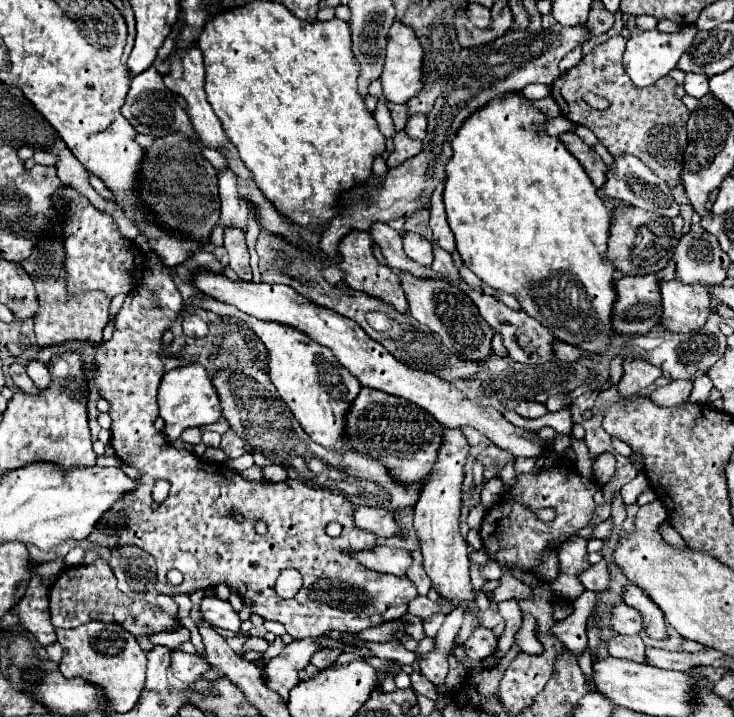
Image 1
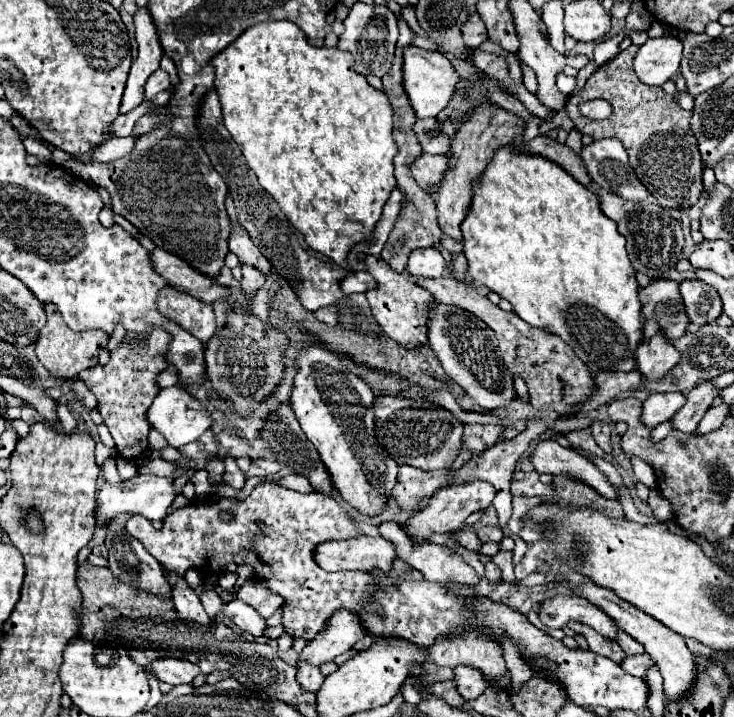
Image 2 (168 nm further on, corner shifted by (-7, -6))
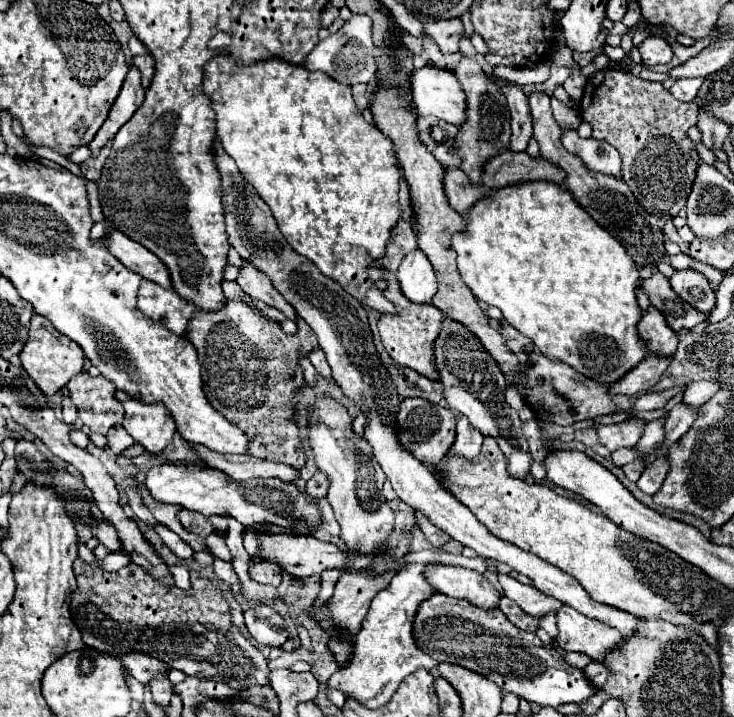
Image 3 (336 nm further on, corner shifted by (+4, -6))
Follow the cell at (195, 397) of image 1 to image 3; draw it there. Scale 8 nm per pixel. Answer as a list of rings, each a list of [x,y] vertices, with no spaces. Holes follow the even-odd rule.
[[[134,399],[122,401],[124,429],[132,435],[134,443],[142,445],[146,453],[156,455],[166,449],[176,433],[176,425],[168,411],[160,405],[144,405]]]

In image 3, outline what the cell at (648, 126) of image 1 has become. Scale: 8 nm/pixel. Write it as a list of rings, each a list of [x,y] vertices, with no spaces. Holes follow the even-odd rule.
[[[602,69],[588,77],[584,87],[584,95],[580,101],[580,115],[584,121],[592,125],[592,137],[600,141],[608,141],[614,145],[622,157],[622,179],[632,189],[634,197],[644,205],[644,209],[656,217],[676,217],[680,209],[686,205],[696,167],[698,153],[694,143],[688,139],[688,127],[696,125],[698,105],[676,101],[670,91],[666,91],[660,83],[650,83],[634,77],[630,71],[620,69]]]

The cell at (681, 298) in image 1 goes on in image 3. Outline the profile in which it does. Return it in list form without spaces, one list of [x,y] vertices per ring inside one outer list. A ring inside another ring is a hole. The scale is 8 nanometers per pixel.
[[[676,271],[670,277],[670,285],[676,293],[680,293],[680,297],[684,297],[684,301],[688,301],[690,305],[696,305],[696,309],[710,313],[716,305],[716,291],[710,285],[710,281],[698,273],[698,271]]]

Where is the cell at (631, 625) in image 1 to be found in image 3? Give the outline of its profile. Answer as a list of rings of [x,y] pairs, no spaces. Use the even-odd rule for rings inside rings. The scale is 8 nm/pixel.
[[[498,575],[498,583],[504,589],[504,597],[512,599],[514,603],[518,603],[522,607],[522,611],[526,611],[532,617],[544,617],[548,611],[552,609],[560,609],[560,601],[554,601],[552,597],[540,593],[536,587],[524,585],[520,581],[516,581],[510,575]]]

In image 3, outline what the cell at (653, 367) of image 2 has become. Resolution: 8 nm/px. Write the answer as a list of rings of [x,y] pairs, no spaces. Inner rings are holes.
[[[648,307],[646,315],[638,323],[640,335],[648,341],[650,353],[672,357],[678,347],[678,335],[668,327],[664,315],[656,307]]]

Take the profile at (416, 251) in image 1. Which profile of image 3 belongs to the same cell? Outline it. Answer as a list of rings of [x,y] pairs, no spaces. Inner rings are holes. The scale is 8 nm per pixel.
[[[418,249],[402,259],[396,277],[406,299],[412,303],[432,303],[432,297],[438,291],[436,273],[428,257],[424,257]]]

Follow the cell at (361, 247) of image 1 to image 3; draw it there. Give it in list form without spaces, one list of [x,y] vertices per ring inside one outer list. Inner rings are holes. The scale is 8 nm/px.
[[[386,269],[382,273],[384,273],[384,279],[388,281],[384,297],[388,297],[396,305],[396,309],[398,309],[398,315],[380,315],[378,329],[380,329],[380,339],[382,339],[384,349],[388,351],[388,355],[398,365],[406,365],[406,367],[426,375],[428,379],[440,381],[438,369],[434,365],[434,341],[440,335],[440,325],[442,325],[444,313],[440,313],[440,309],[436,309],[434,305],[416,305],[416,303],[408,301],[400,293],[400,285],[396,281],[396,275],[386,271]]]

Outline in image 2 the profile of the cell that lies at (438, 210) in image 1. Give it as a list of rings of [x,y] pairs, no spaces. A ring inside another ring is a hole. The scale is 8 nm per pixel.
[[[481,105],[479,109],[473,111],[471,121],[467,121],[461,131],[457,133],[455,141],[453,141],[453,157],[451,157],[451,173],[447,173],[447,177],[443,179],[439,193],[435,195],[435,203],[437,203],[437,213],[439,213],[439,227],[445,235],[453,237],[455,241],[461,241],[461,221],[463,221],[463,213],[467,213],[467,203],[471,201],[471,181],[473,177],[477,177],[479,171],[485,169],[487,161],[491,161],[495,149],[499,149],[499,145],[507,145],[507,141],[519,141],[523,133],[523,121],[519,117],[515,117],[513,113],[501,109],[501,107],[493,107],[493,105]]]

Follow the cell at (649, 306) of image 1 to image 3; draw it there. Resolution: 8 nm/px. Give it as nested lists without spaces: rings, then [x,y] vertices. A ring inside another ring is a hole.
[[[662,273],[652,275],[650,279],[642,281],[642,289],[648,293],[650,303],[656,309],[662,309],[668,325],[678,333],[682,329],[692,329],[694,325],[702,323],[708,315],[694,309],[690,303],[686,303],[680,295],[676,295],[668,283],[668,279]]]

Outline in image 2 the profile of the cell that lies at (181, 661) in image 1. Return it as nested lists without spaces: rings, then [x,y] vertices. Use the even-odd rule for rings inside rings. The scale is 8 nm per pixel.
[[[157,659],[151,663],[151,671],[159,681],[165,681],[169,685],[183,685],[183,683],[193,683],[193,679],[199,675],[199,667],[185,661],[185,659]]]

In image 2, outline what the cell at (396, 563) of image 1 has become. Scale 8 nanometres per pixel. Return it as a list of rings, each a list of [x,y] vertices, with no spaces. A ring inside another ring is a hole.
[[[357,537],[357,539],[347,539],[347,541],[327,541],[325,545],[319,545],[319,549],[315,549],[315,561],[319,561],[319,565],[327,571],[379,569],[381,573],[389,573],[395,557],[397,557],[397,553],[395,553],[393,545],[383,537]]]

